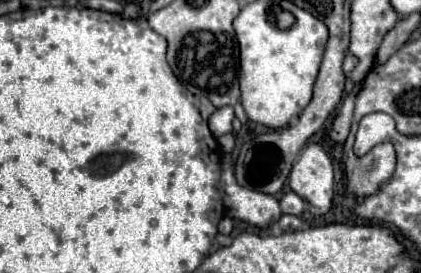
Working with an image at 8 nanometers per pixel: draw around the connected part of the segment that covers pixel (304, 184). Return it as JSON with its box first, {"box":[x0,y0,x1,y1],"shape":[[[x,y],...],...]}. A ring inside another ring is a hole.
{"box":[289,144,334,216],"shape":[[[307,144],[289,176],[291,190],[307,202],[313,216],[329,212],[334,197],[334,165],[319,144]]]}

